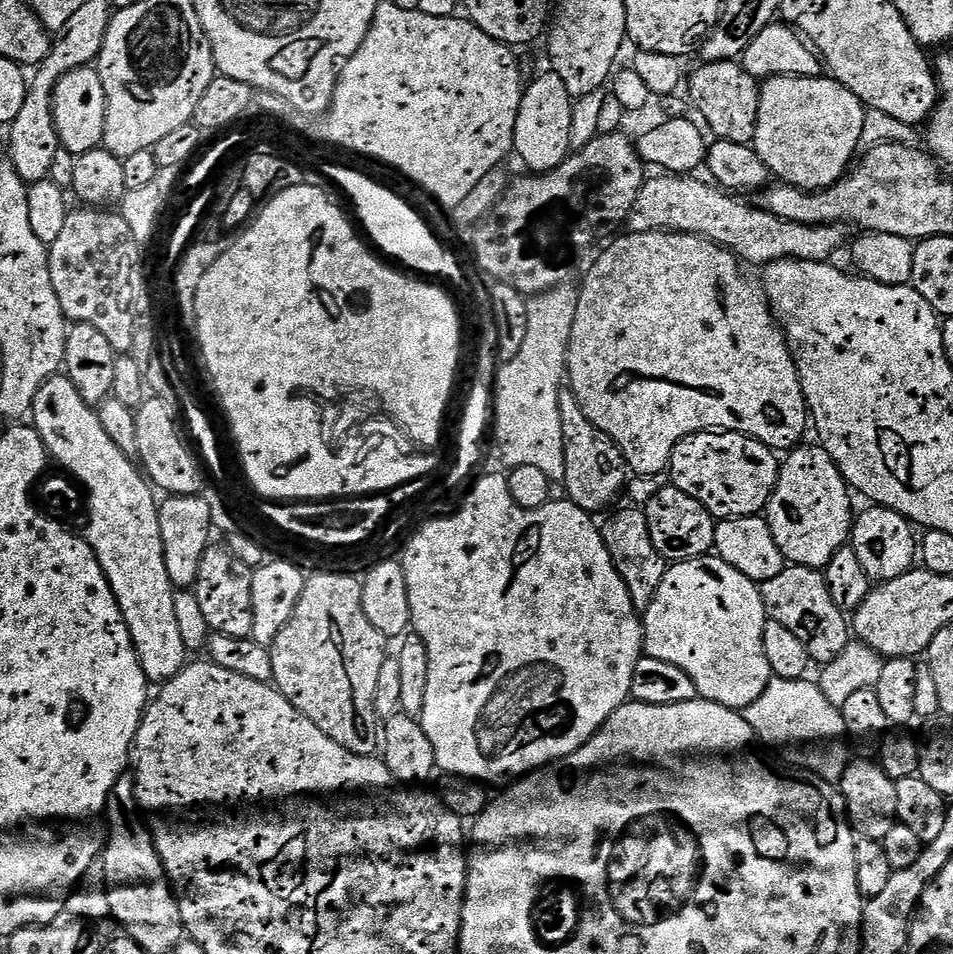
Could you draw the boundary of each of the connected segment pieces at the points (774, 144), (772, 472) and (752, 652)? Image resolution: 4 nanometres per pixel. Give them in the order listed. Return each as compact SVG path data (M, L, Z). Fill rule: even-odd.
M769 76L760 89L760 109L754 141L756 152L762 162L766 162L773 177L805 190L819 190L837 184L849 171L853 163L852 155L856 148L861 147L860 139L864 133L864 101L839 80L825 76Z
M709 430L689 436L674 450L670 465L670 480L675 487L684 492L691 492L709 506L715 505L728 516L755 516L768 507L768 499L780 482L782 460L773 449L756 440L753 436L735 430Z
M709 554L696 560L673 563L657 586L654 598L643 609L642 619L645 653L682 666L695 677L699 691L709 700L716 700L728 708L748 709L774 677L764 645L770 613L764 605L761 585L718 555Z

